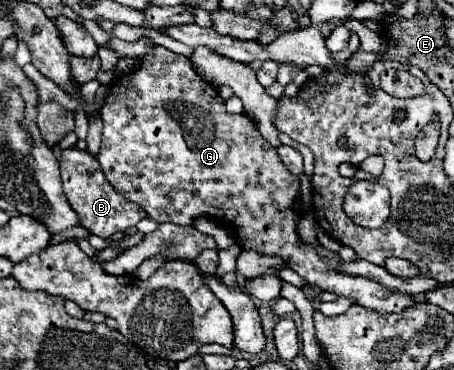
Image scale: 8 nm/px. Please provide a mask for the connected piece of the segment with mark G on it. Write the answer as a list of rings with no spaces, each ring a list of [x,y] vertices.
[[[156,46],[152,54],[142,56],[142,66],[138,66],[138,70],[118,76],[110,84],[110,92],[100,116],[104,122],[104,132],[98,162],[108,182],[126,200],[140,204],[142,210],[146,210],[146,214],[156,222],[188,226],[198,218],[212,218],[218,224],[224,224],[236,236],[242,250],[256,250],[258,254],[284,258],[286,266],[298,272],[310,286],[330,290],[338,296],[352,298],[366,308],[382,312],[398,312],[414,304],[412,296],[408,294],[388,292],[374,280],[340,272],[318,254],[314,244],[310,246],[300,238],[300,216],[296,212],[296,200],[300,196],[298,178],[292,178],[292,174],[284,168],[276,148],[260,136],[254,120],[248,114],[228,114],[224,110],[224,100],[220,98],[218,90],[194,72],[186,56],[174,54],[164,46]]]

